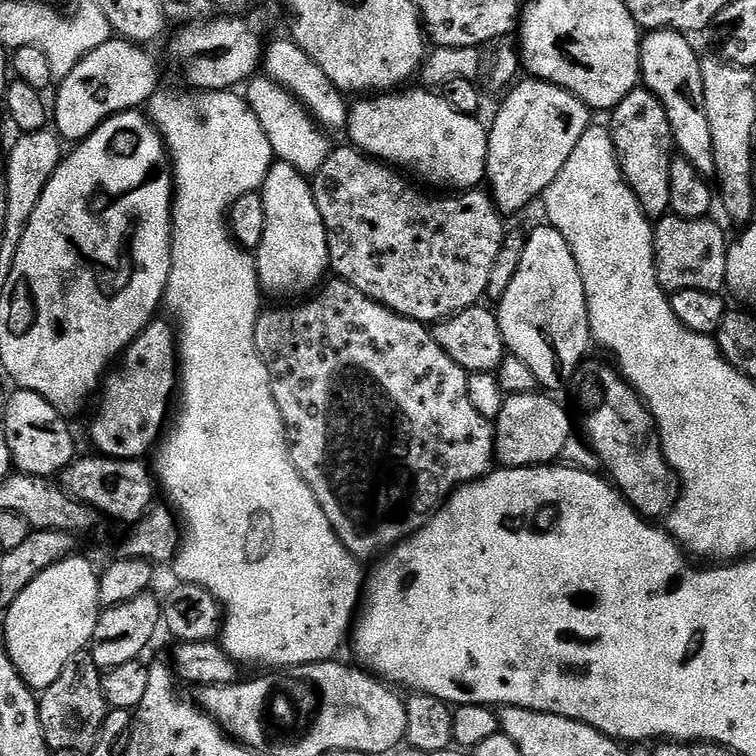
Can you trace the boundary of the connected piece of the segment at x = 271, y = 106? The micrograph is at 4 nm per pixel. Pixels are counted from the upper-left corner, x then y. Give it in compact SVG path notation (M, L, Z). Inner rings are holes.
M256 78L247 85L248 88L248 104L240 96L235 96L237 93L232 90L225 90L222 92L206 92L203 90L197 91L196 96L175 96L172 92L164 92L165 90L157 91L156 95L148 101L146 105L147 115L150 117L153 124L156 125L157 132L164 137L166 141L166 151L170 157L170 168L174 173L174 199L172 202L172 265L170 266L170 278L168 279L168 285L164 291L164 304L166 308L172 311L171 319L174 321L175 327L178 329L178 404L180 400L180 413L176 416L176 425L171 428L167 433L166 439L163 441L162 447L159 449L160 452L160 472L158 468L158 480L164 488L168 491L168 496L171 507L178 513L179 519L182 521L182 539L178 547L178 551L174 557L174 565L176 564L176 580L186 584L197 584L202 586L210 594L214 594L214 598L220 603L221 608L224 610L224 623L222 625L222 643L226 654L230 654L230 658L234 658L237 664L241 666L247 666L247 664L261 664L261 669L264 670L283 670L286 668L293 668L299 664L313 664L319 660L330 660L337 655L336 651L340 648L340 643L345 640L349 635L350 629L354 624L354 617L357 615L358 609L362 604L362 593L366 588L366 572L363 572L361 561L357 560L355 556L350 554L350 550L346 550L346 546L338 538L338 534L334 534L334 530L330 526L330 522L326 518L326 514L322 514L322 506L318 506L318 498L314 498L314 490L310 490L310 486L306 486L306 482L298 474L298 470L294 466L294 462L290 458L288 453L288 434L284 431L284 423L282 422L282 414L278 410L278 406L274 402L272 397L272 391L270 390L270 374L268 368L262 362L262 358L258 354L256 349L256 343L254 342L254 330L256 329L256 319L260 316L262 311L262 305L260 305L260 296L262 297L262 289L260 287L260 279L256 276L256 262L255 259L245 249L241 248L235 240L232 239L232 234L228 226L228 210L234 206L234 202L238 202L238 198L242 198L246 194L263 189L264 179L270 169L272 169L274 163L274 157L272 152L276 155L275 159L281 164L289 164L294 166L295 169L307 176L315 175L318 170L321 169L322 162L326 162L330 151L330 143L323 136L325 133L321 130L321 127L313 120L311 113L287 88L280 87L279 84L272 83L269 79Z

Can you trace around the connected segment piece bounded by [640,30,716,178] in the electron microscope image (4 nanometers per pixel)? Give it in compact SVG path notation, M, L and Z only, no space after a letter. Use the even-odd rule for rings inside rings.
M665 30L663 32L648 32L640 42L640 78L643 87L651 90L662 102L666 114L670 118L670 130L675 151L684 156L694 170L701 172L704 177L715 177L714 166L714 141L710 139L710 118L706 118L704 105L704 91L702 90L702 66L700 65L701 53L696 53L696 48L691 44L689 37L682 32Z

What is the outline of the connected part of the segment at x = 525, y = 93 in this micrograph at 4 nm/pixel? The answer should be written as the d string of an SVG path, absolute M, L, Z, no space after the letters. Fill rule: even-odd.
M522 80L507 93L488 128L486 184L504 214L520 212L531 200L543 197L590 126L590 109L577 96L545 80Z

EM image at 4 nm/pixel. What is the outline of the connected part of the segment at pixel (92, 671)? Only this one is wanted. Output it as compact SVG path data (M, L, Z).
M87 651L79 652L66 666L58 679L39 693L40 721L44 740L53 753L58 750L74 750L78 754L87 753L100 739L104 730L104 719L110 711L102 694L100 681L102 670L92 660Z

